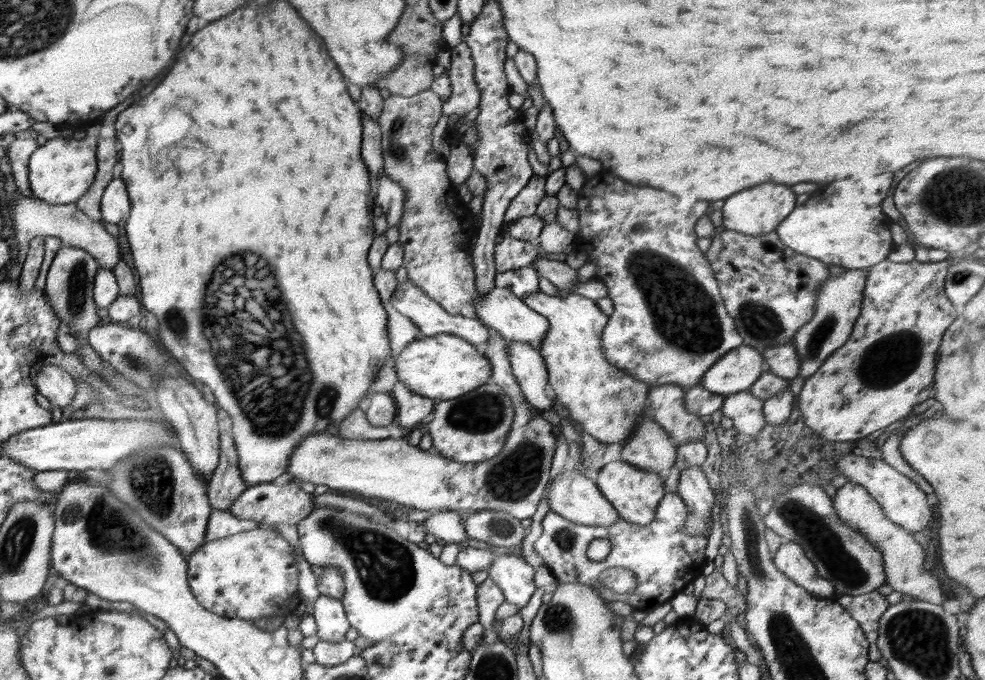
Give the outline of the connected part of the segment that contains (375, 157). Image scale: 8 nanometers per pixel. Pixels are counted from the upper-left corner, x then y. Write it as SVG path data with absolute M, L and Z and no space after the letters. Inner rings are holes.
M364 118L364 138L362 138L362 160L370 168L370 178L378 178L383 170L383 156L381 152L381 128L372 118Z

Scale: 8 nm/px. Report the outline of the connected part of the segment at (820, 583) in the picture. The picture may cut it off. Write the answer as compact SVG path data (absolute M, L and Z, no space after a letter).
M790 541L779 547L773 564L779 572L788 576L794 584L804 588L813 597L833 598L834 585L818 576L816 566L804 555L798 543Z

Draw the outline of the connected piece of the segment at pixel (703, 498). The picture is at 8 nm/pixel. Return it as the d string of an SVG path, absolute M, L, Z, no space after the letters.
M693 467L680 472L677 494L690 510L682 525L682 532L688 536L709 536L715 496L701 468Z

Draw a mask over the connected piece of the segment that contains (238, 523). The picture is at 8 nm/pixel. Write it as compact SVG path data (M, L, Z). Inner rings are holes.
M212 510L204 539L206 539L206 542L220 540L226 538L226 536L240 534L240 532L256 530L259 528L258 525L259 523L257 523L253 518L250 520L242 520L236 518L236 516L228 511Z

